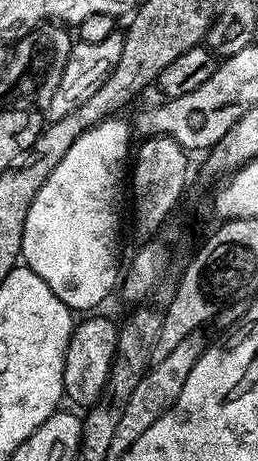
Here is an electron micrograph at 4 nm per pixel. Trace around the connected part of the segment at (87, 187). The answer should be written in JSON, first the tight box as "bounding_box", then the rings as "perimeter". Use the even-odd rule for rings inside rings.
{"bounding_box":[21,117,131,313],"perimeter":[[[110,117],[103,120],[102,123],[96,123],[91,129],[87,129],[87,133],[83,133],[79,137],[79,141],[75,141],[75,145],[71,145],[71,149],[67,149],[67,153],[63,153],[63,161],[59,161],[59,165],[55,165],[55,169],[51,173],[51,177],[47,177],[47,181],[43,181],[43,185],[39,189],[39,193],[35,197],[35,201],[31,201],[31,213],[27,213],[27,225],[23,225],[23,245],[21,246],[21,259],[24,266],[33,270],[36,275],[43,277],[43,281],[47,281],[47,285],[51,289],[51,293],[55,293],[55,297],[59,297],[59,301],[66,303],[74,312],[89,313],[97,307],[109,294],[114,294],[115,288],[119,283],[119,271],[117,275],[117,194],[121,191],[121,182],[127,179],[127,164],[131,159],[131,147],[129,151],[129,127],[131,131],[131,123],[123,117]]]}

